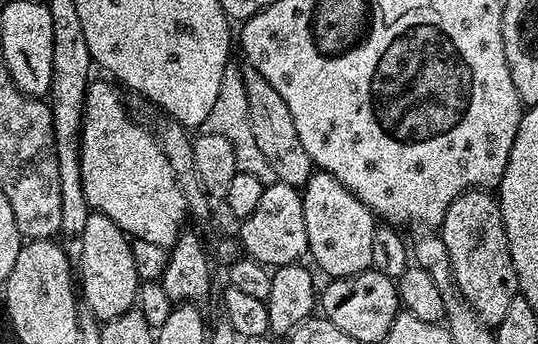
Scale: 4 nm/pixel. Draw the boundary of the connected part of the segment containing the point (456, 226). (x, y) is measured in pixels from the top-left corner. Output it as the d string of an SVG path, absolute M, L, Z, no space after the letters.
M475 188L459 195L439 226L439 236L447 247L451 271L461 298L473 308L475 315L479 315L482 323L496 327L503 315L507 315L511 299L519 293L517 272L511 259L498 198L492 192Z

